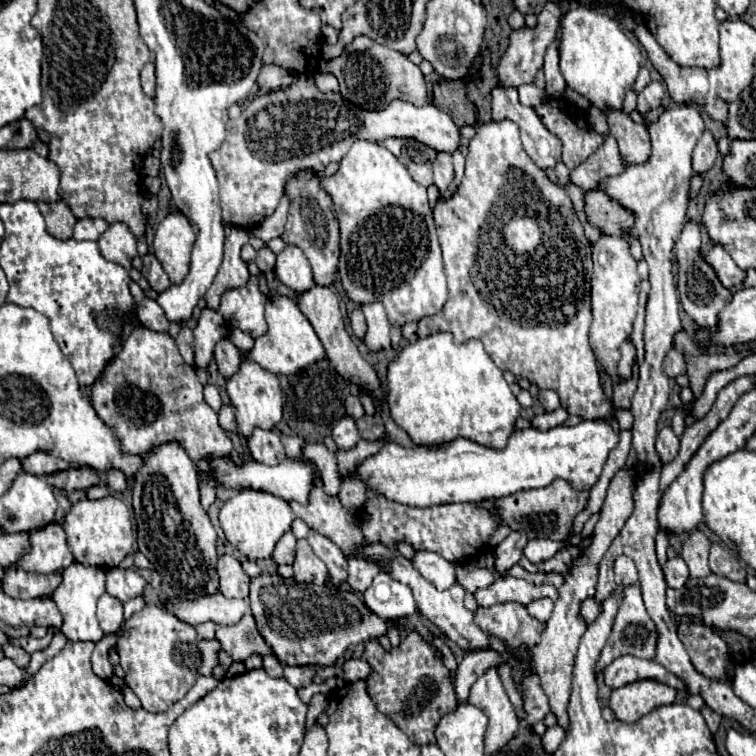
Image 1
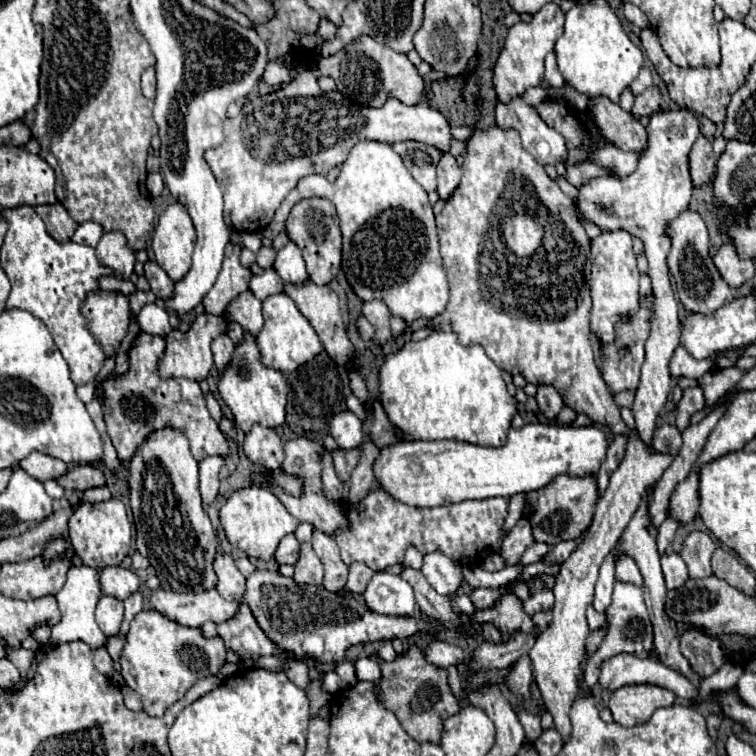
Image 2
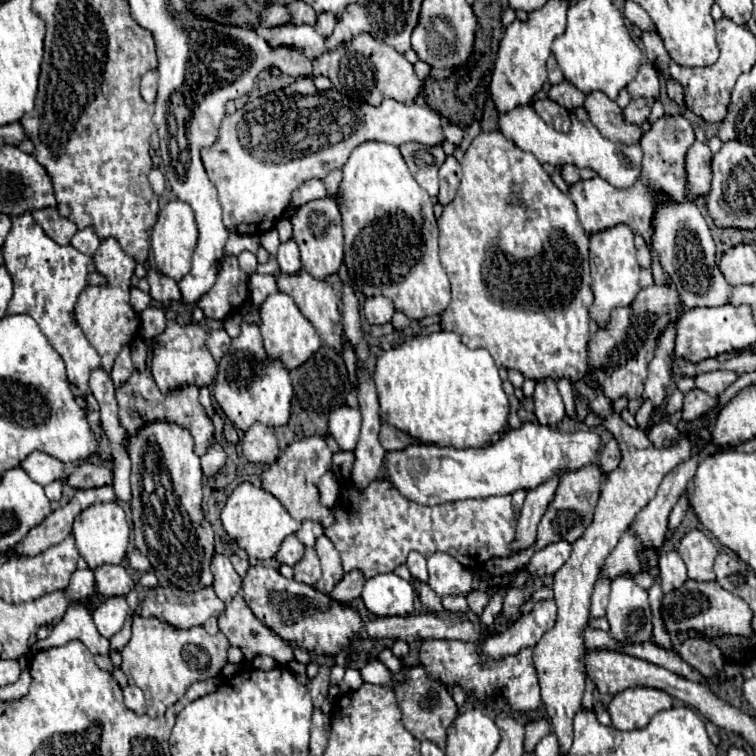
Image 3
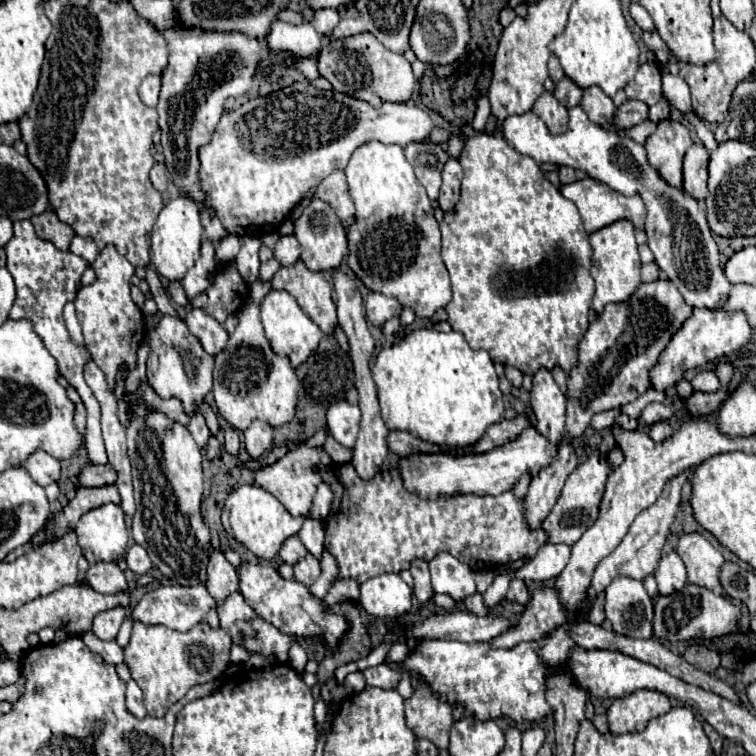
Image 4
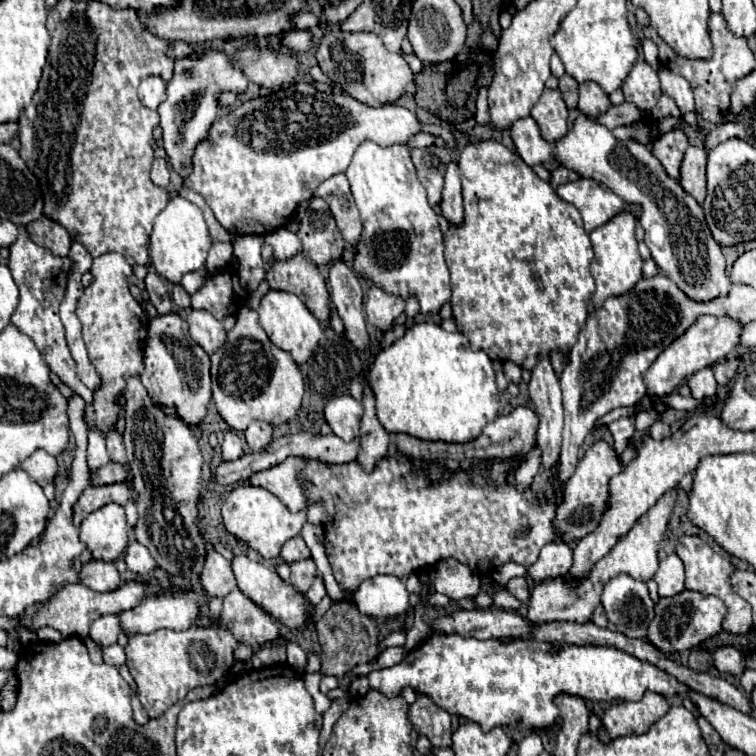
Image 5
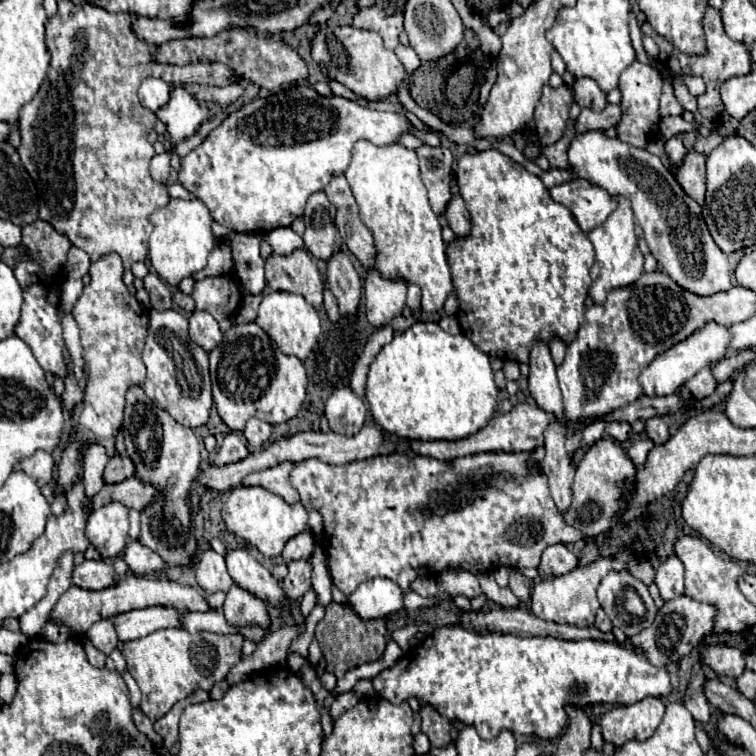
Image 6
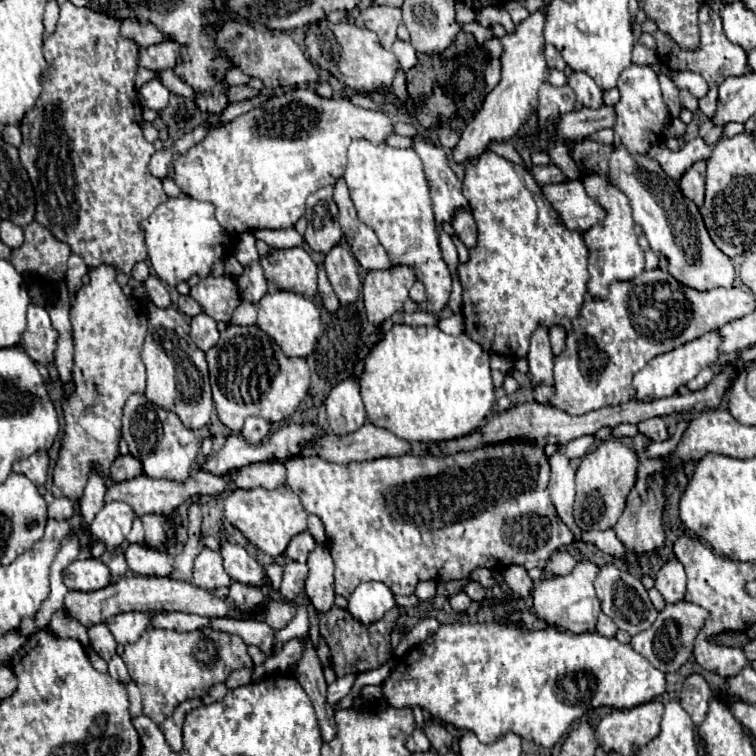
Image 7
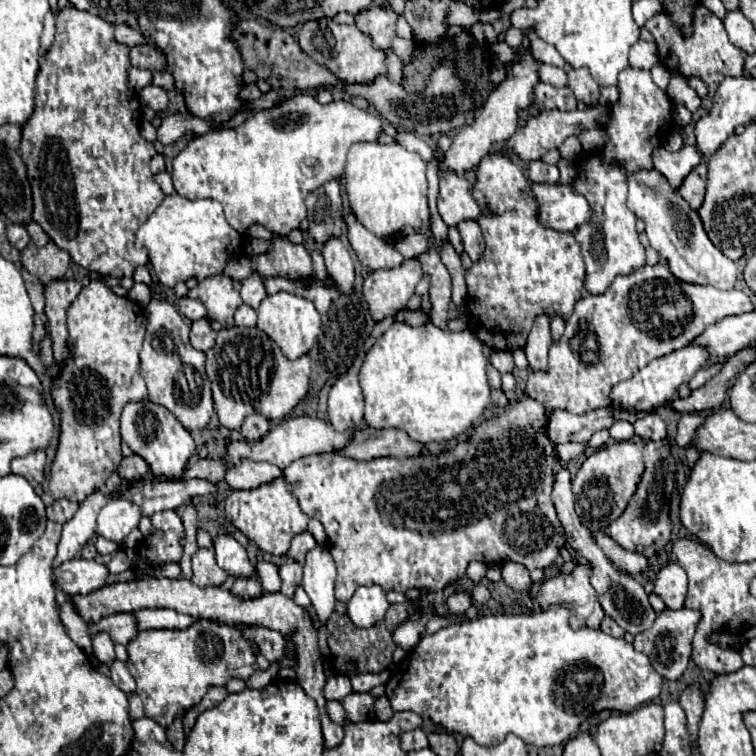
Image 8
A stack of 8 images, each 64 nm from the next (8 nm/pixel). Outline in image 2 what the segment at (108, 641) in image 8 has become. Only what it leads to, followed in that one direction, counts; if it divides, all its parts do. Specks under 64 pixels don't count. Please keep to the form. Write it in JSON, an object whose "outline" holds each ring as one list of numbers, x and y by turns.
{"outline":[[102,596,100,602,98,602,98,606,96,606,96,622,98,622,100,630,108,638,118,634,122,618,124,618,122,602,118,598,112,598,112,596]]}

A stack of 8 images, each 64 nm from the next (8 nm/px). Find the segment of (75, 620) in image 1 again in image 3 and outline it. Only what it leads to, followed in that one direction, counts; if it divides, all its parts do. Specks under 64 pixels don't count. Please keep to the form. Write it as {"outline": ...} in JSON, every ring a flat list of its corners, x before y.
{"outline":[[90,568,86,570,74,570,72,572,72,578,70,578,70,584,64,588,64,596,66,600,70,602,64,618,52,628,52,634,46,638,46,640,38,640,34,650,48,650,52,646,62,646,74,638,78,638,80,642,86,644,86,648,92,652,92,654,110,654,110,644,108,640,96,630,96,624,92,620,92,602,96,598,96,584,94,584,94,572]]}

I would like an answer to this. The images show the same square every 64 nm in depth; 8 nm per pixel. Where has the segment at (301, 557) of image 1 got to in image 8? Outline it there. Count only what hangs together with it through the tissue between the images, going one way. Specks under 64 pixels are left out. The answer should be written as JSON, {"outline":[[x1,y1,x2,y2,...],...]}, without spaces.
{"outline":[[286,562,284,566,280,566,280,578,282,578,282,594,292,598,296,588,302,582,302,564,298,562]]}

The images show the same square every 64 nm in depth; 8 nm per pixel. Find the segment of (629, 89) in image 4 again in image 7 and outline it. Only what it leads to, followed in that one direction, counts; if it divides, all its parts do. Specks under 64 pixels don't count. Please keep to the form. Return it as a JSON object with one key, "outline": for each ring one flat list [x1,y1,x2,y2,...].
{"outline":[[632,64,630,68,626,68,620,74,618,90,620,90,620,102,616,104,618,118,614,124,614,136,616,136,614,144,624,144,628,148,628,152,646,154,650,144,662,136,662,126,670,118,670,114,664,106,664,100,662,100,658,74,650,66]]}

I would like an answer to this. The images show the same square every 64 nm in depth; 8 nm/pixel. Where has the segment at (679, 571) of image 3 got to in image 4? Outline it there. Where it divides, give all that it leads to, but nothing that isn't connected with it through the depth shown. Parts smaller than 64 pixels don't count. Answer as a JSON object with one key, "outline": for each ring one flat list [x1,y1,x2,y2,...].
{"outline":[[668,552,660,558,654,576,658,580,658,592,668,596,686,584,686,566,676,552]]}

